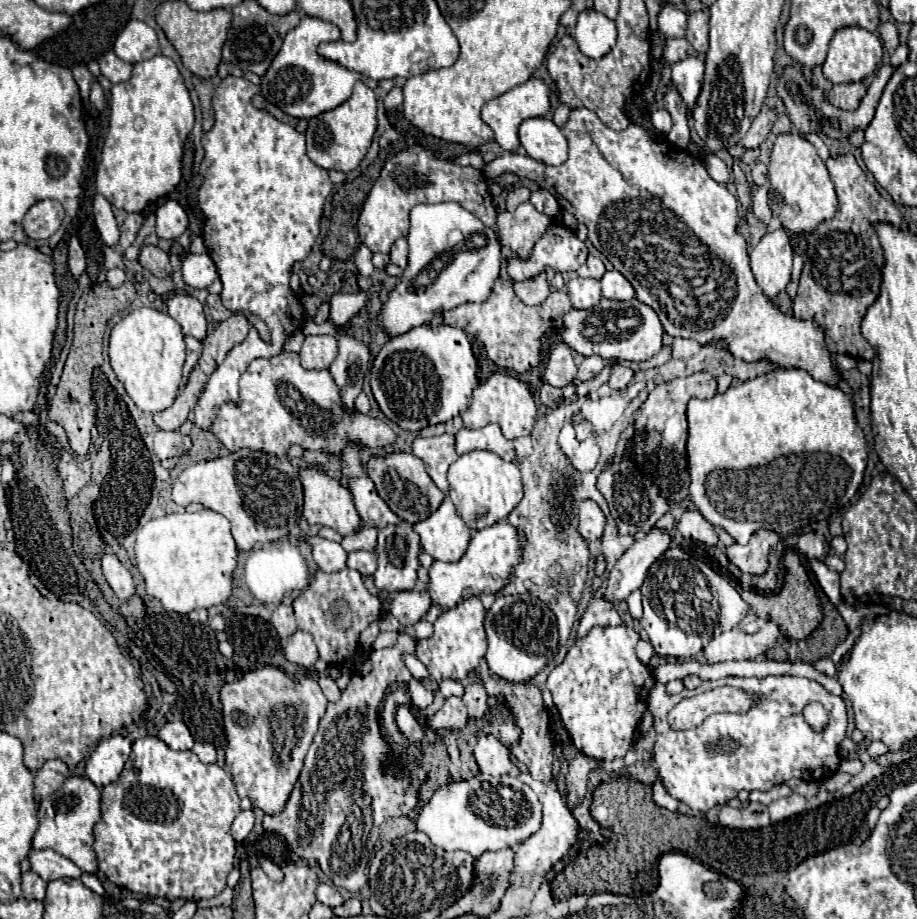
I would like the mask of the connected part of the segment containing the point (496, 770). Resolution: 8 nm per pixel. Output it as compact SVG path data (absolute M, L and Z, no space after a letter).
M480 736L474 748L474 758L480 766L482 774L502 776L508 774L512 768L510 750L496 738L496 736Z

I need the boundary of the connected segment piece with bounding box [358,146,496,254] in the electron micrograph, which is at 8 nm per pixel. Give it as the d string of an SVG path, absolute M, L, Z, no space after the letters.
M412 146L410 150L402 150L392 156L370 190L360 218L358 218L358 234L362 244L366 244L372 252L388 254L390 246L396 238L408 234L408 214L416 204L438 204L438 202L456 202L476 218L480 218L486 226L496 228L496 208L492 196L488 192L486 178L482 170L470 166L456 166L450 160L436 158L430 150L422 146Z

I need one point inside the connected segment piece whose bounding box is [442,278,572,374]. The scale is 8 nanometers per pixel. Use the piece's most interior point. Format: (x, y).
(510, 331)

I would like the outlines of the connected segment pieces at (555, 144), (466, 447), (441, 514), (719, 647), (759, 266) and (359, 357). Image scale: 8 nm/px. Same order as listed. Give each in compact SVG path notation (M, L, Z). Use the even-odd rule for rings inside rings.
M528 118L518 130L526 154L550 166L560 166L568 158L566 138L550 118Z
M488 424L480 430L462 428L456 434L456 452L460 456L460 454L472 452L472 450L490 450L490 452L496 452L500 458L518 464L514 444L512 444L512 440L504 438L498 424Z
M450 498L432 516L418 522L414 530L420 534L424 550L442 562L458 562L470 542L470 528L458 516Z
M764 622L756 634L742 634L736 630L722 632L720 638L712 640L706 648L708 662L726 662L726 660L754 660L776 644L780 630L774 622Z
M784 228L768 232L750 252L750 268L764 296L776 300L786 290L792 274L792 246Z
M340 334L338 342L340 352L330 366L330 374L340 388L344 406L352 408L356 396L362 392L364 374L370 368L370 348L364 340L358 340L348 334Z

